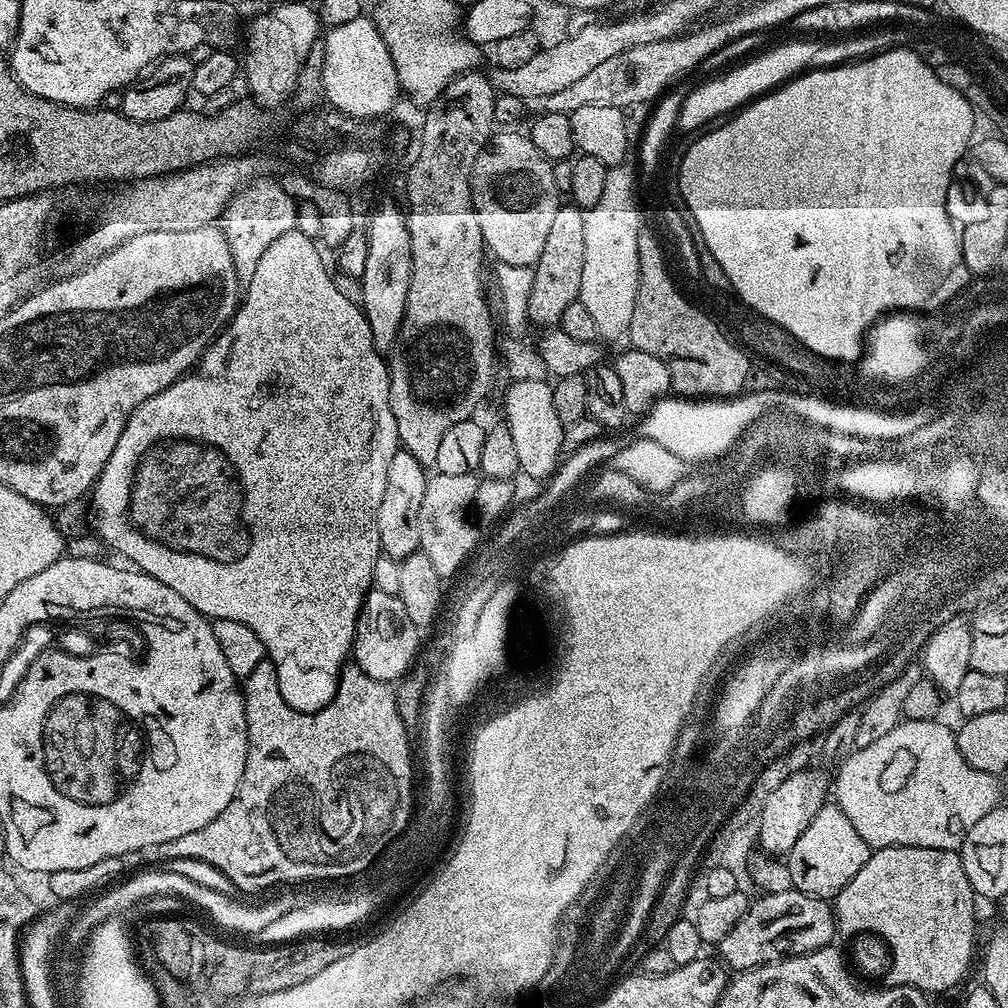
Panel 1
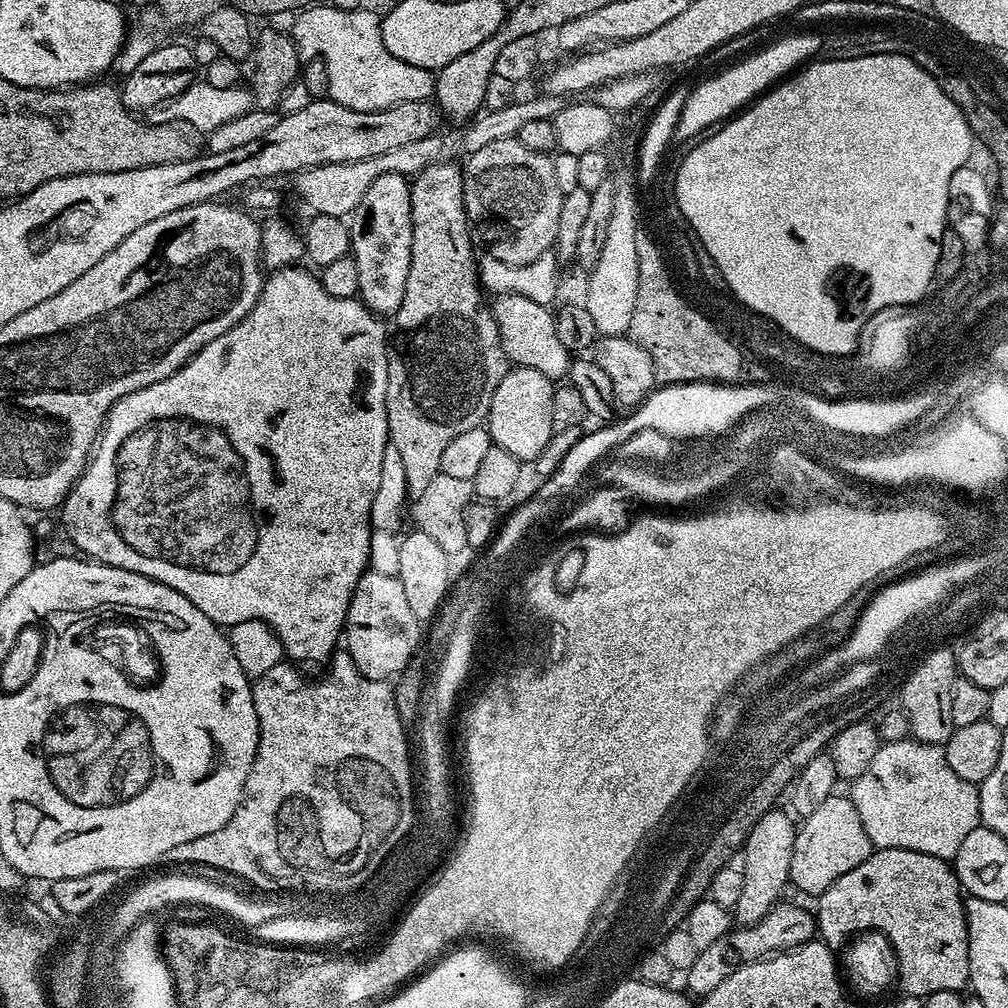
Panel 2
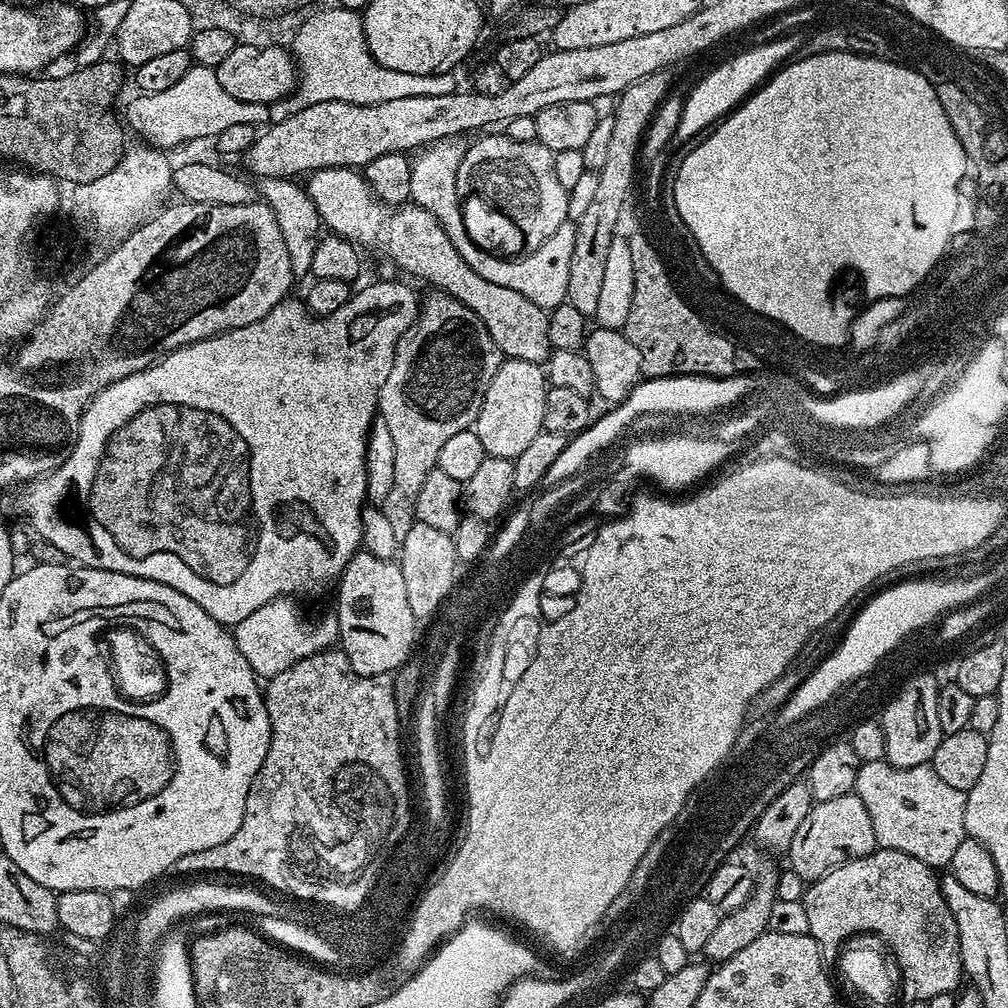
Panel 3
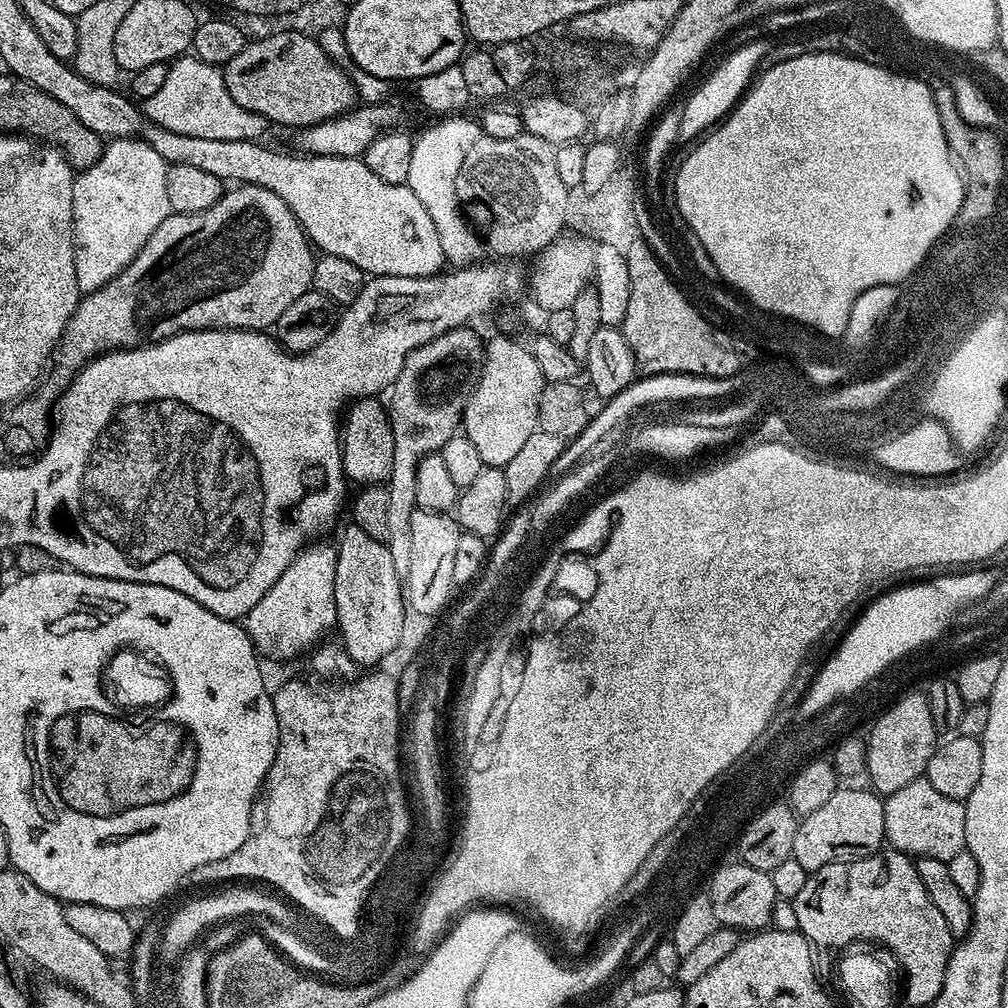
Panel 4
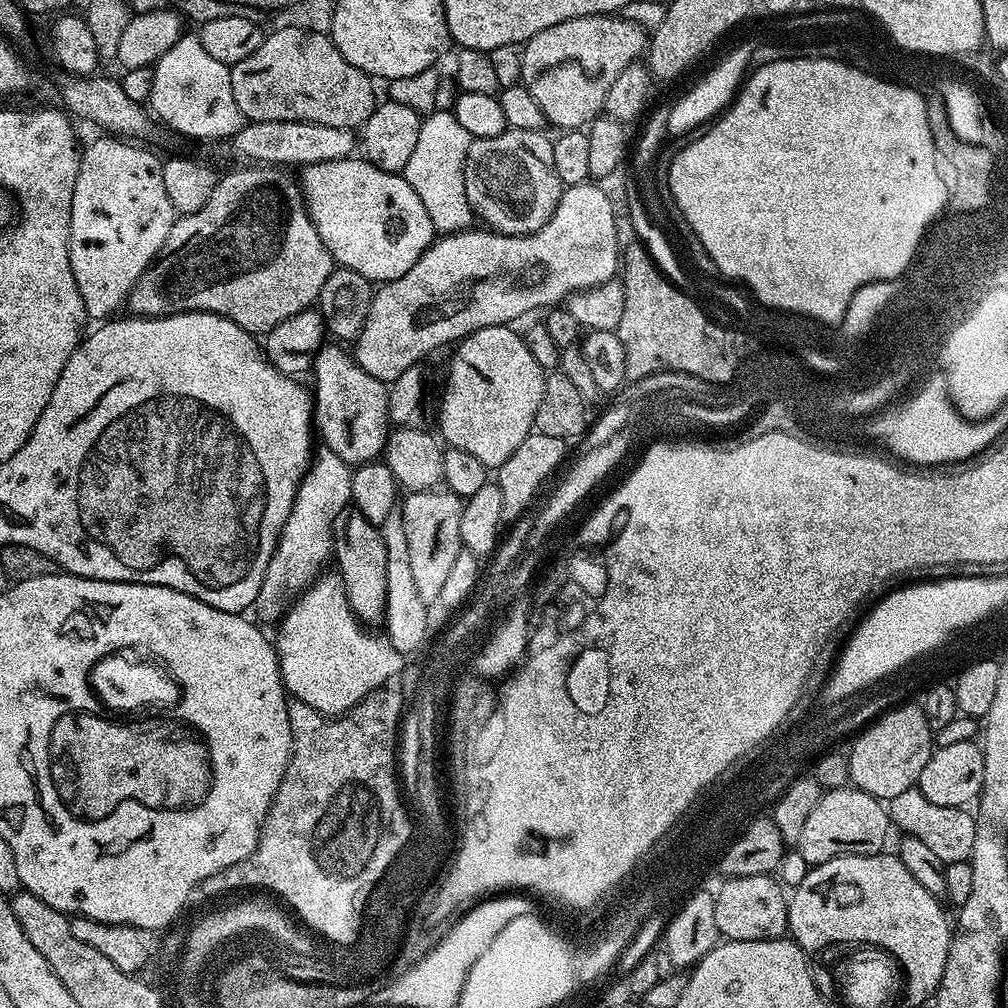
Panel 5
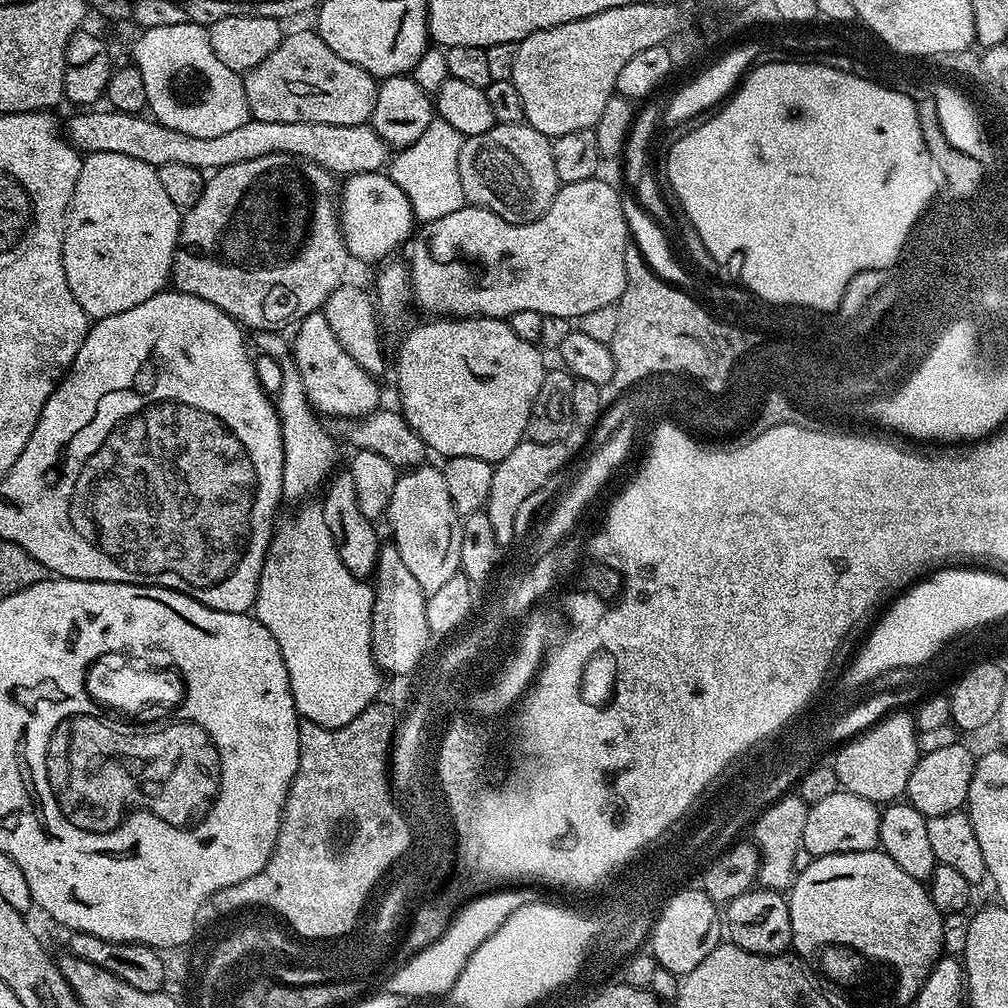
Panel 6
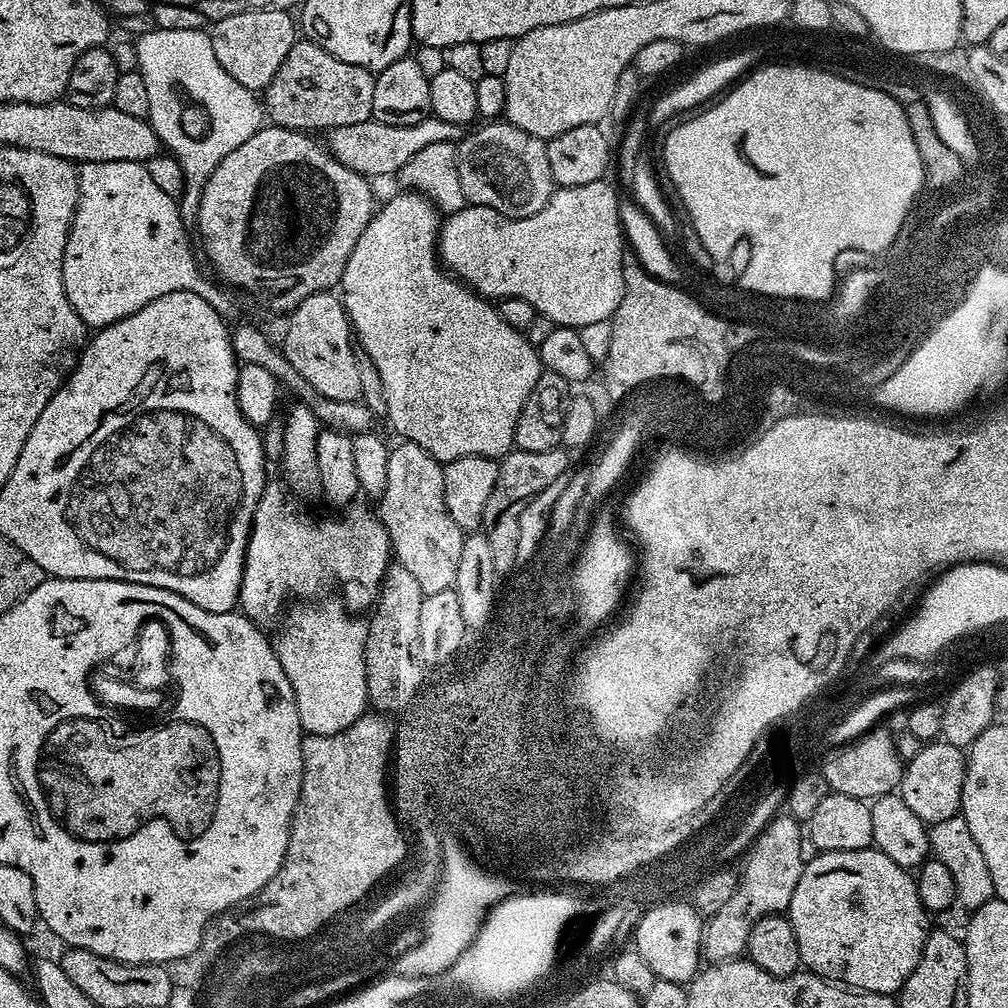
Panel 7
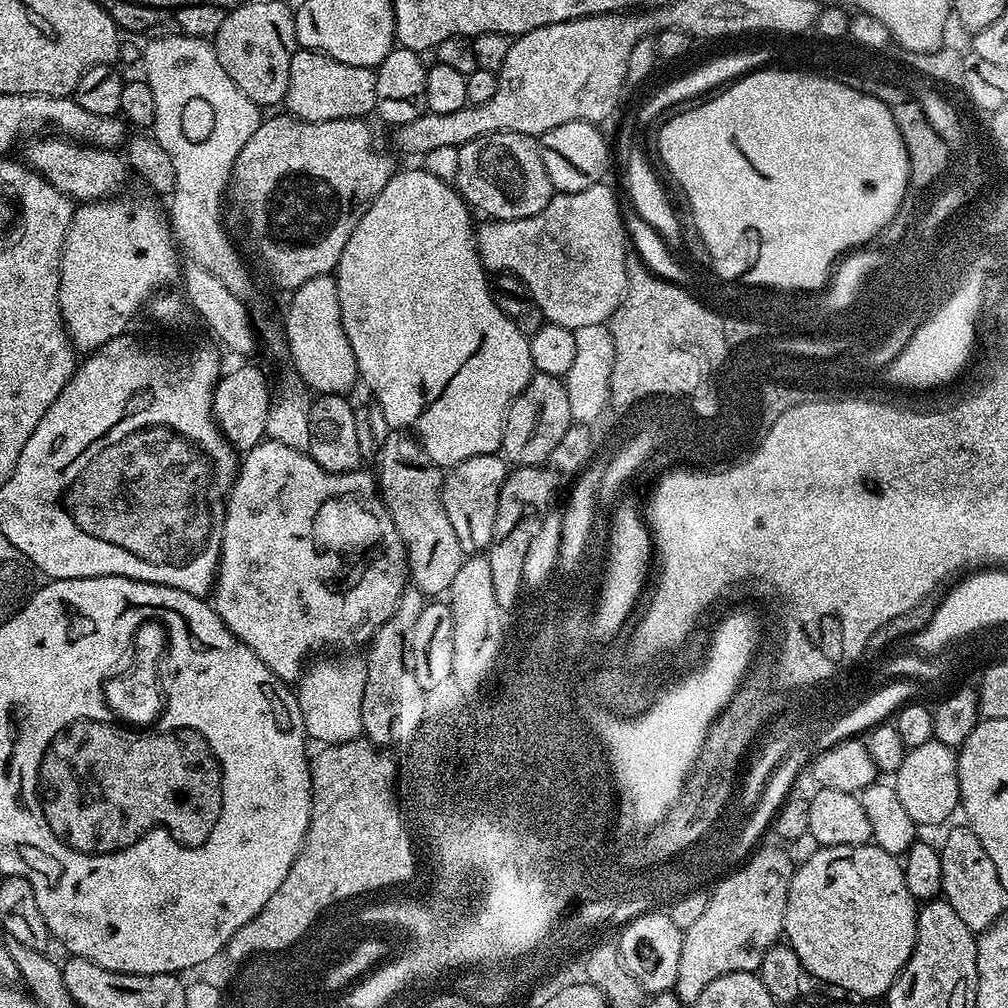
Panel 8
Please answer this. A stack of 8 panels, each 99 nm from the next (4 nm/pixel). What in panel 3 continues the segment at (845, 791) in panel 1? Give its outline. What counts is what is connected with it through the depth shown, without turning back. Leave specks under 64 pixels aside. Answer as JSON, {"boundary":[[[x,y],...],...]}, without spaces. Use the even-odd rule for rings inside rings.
{"boundary":[[[885,759],[861,763],[856,771],[854,795],[862,798],[862,806],[866,806],[870,814],[874,838],[881,849],[910,854],[912,860],[926,862],[929,869],[947,869],[954,850],[958,850],[966,838],[966,793],[942,782],[928,764],[895,768]]]}

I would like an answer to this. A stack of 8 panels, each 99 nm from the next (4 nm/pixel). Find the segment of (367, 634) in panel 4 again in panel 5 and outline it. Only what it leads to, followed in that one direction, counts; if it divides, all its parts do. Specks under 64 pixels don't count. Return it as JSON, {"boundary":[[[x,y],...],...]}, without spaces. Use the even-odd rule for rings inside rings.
{"boundary":[[[353,506],[338,510],[338,518],[332,523],[332,550],[334,553],[334,568],[340,573],[342,586],[354,614],[365,626],[379,625],[384,618],[386,606],[386,542],[383,531],[372,525]]]}

